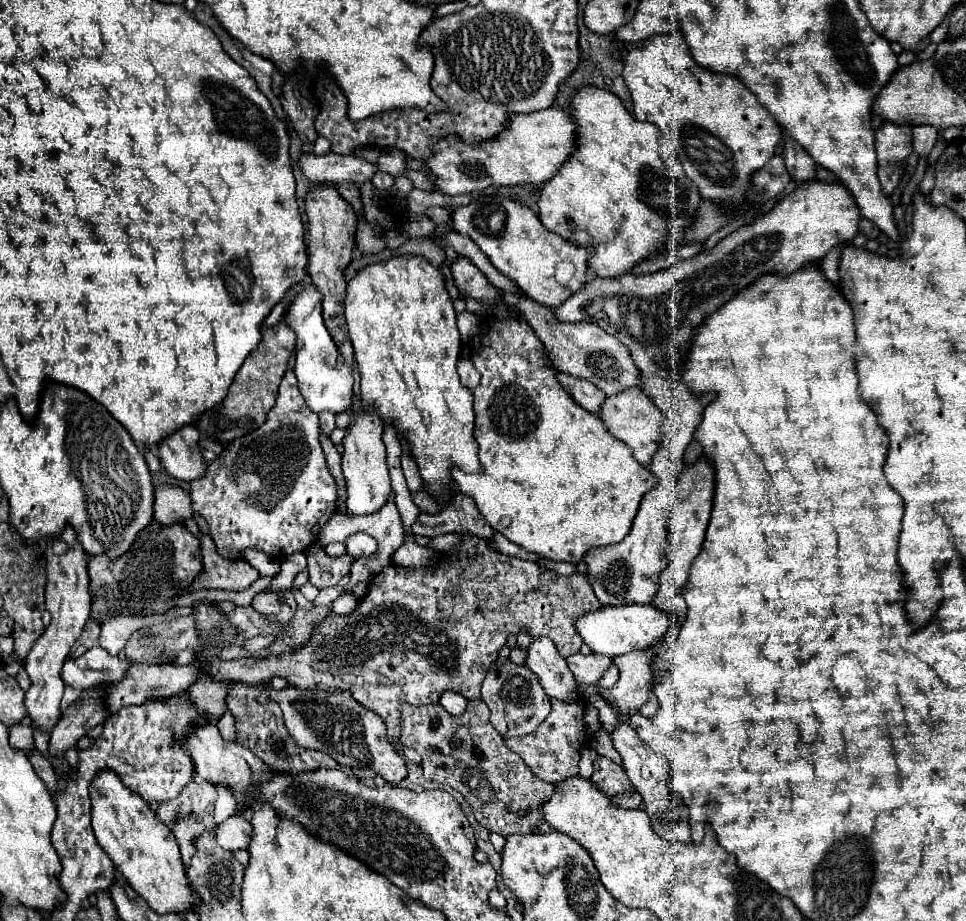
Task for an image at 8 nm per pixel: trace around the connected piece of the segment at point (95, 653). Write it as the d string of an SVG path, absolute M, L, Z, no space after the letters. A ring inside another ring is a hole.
M97 646L75 660L67 658L61 676L65 684L87 690L91 686L97 686L99 682L119 682L127 674L131 664L133 662L129 658L121 660Z

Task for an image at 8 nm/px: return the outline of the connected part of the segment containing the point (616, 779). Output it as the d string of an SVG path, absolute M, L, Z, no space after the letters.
M599 758L599 760L595 760L593 766L595 766L595 772L591 776L591 782L607 798L615 798L617 794L629 794L629 792L635 790L631 786L625 770L619 764L615 764L615 762L607 760L607 758Z

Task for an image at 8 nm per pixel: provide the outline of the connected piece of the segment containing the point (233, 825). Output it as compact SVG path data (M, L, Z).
M233 814L223 824L217 826L217 842L225 850L231 850L231 852L249 848L251 834L253 834L251 822L245 816L241 816L241 814Z

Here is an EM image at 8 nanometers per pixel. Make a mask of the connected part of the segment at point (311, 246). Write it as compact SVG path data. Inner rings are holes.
M315 186L309 190L305 200L305 210L309 216L309 238L307 238L307 250L309 250L309 266L307 272L313 280L313 286L323 294L323 320L327 324L329 334L333 336L335 344L341 350L341 360L349 366L355 364L353 360L353 348L349 342L349 332L345 326L345 312L343 312L343 300L345 300L345 268L353 260L353 248L355 248L355 232L357 232L357 216L349 202L345 202L339 192L331 186Z

